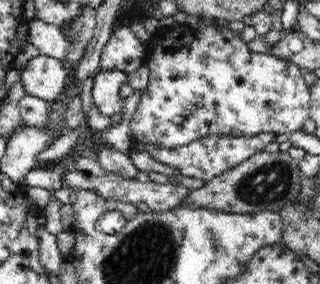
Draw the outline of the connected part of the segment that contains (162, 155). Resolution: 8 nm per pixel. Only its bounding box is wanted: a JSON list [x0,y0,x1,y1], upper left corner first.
[149,134,275,182]

